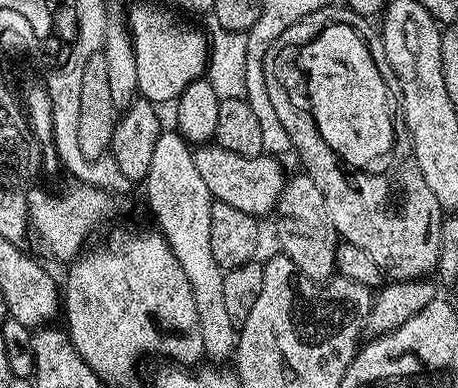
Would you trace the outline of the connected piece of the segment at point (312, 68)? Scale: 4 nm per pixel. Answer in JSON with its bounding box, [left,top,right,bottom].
[301,21,395,169]

